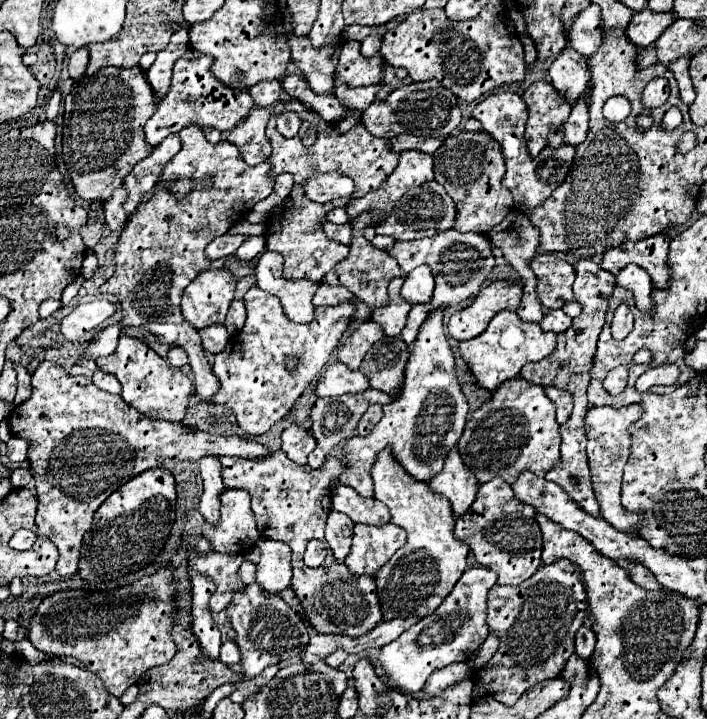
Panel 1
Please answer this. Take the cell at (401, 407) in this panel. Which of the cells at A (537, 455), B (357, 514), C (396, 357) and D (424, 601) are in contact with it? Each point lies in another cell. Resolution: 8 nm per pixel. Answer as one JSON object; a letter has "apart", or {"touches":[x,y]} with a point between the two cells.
{"A":{"touches":[461,433]},"B":{"touches":[356,491]},"C":{"touches":[404,374]},"D":{"touches":[399,464]}}

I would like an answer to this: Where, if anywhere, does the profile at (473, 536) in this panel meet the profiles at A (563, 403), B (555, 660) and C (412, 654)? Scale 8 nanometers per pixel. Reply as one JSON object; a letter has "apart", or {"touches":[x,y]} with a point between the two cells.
{"A":"apart","B":{"touches":[522,582]},"C":{"touches":[491,570]}}

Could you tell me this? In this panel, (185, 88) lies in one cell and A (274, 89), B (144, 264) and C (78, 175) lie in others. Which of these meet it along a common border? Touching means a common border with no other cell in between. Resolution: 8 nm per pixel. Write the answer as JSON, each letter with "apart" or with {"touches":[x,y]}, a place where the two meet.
{"A":{"touches":[251,97]},"B":{"touches":[188,126]},"C":{"touches":[145,125]}}

